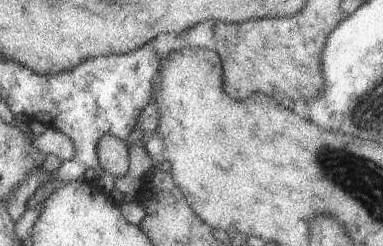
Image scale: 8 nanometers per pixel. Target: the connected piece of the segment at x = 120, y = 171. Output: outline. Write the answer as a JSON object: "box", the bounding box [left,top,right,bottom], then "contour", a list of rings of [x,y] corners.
{"box":[96,135,128,177],"contour":[[[104,135],[97,140],[96,153],[98,162],[105,172],[116,177],[128,174],[128,152],[126,141]]]}

